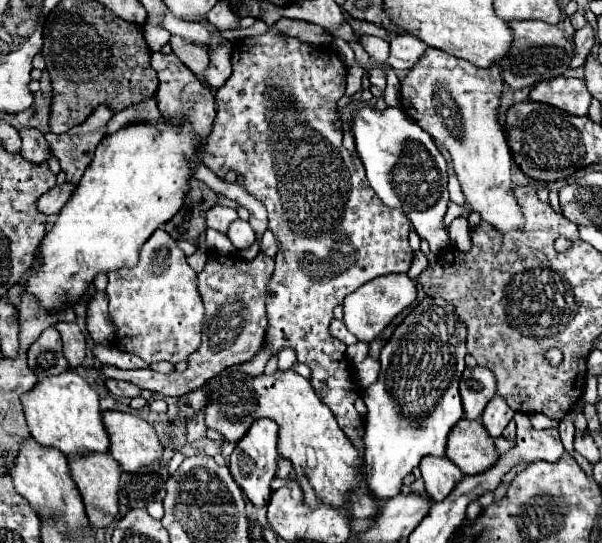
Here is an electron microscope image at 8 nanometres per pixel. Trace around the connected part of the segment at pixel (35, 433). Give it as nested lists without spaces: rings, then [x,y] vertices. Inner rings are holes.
[[[64,371],[56,377],[38,381],[36,387],[22,395],[22,405],[30,433],[40,445],[56,447],[64,455],[108,451],[108,435],[102,425],[98,393],[76,371]]]

